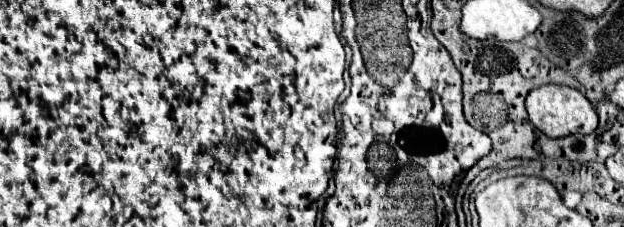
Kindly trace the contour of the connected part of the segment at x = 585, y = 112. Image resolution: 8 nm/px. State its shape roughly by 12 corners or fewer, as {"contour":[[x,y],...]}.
{"contour":[[529,91],[529,121],[551,139],[587,135],[597,113],[581,91]]}

